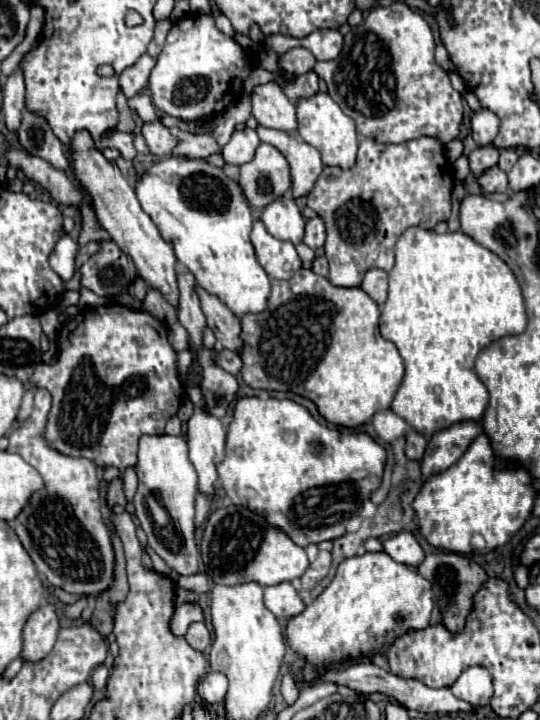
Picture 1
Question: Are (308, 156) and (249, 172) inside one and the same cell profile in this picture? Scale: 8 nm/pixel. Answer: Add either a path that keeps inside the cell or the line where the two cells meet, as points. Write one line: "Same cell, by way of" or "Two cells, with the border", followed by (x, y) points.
Two cells, with the border (261, 142), (274, 145), (288, 160), (292, 178), (290, 191)

